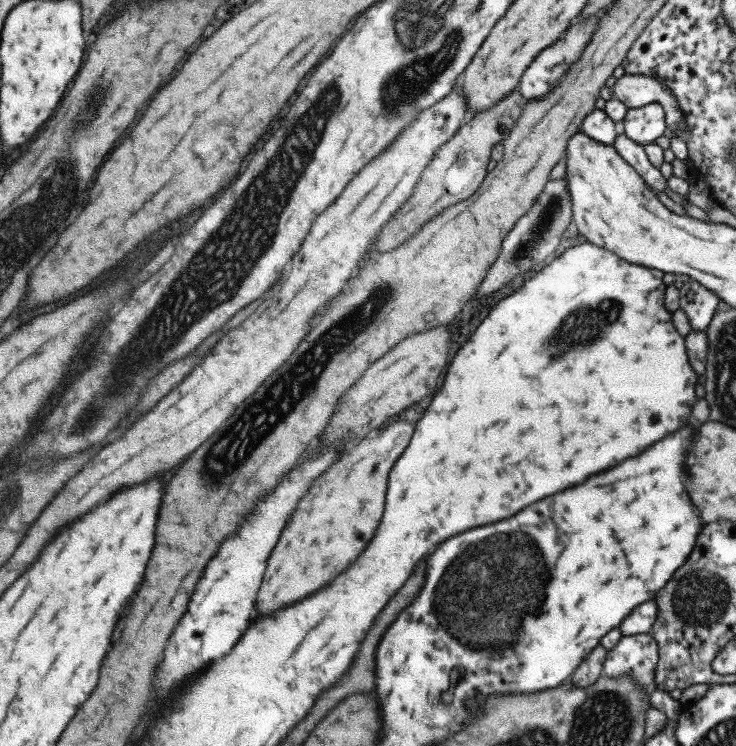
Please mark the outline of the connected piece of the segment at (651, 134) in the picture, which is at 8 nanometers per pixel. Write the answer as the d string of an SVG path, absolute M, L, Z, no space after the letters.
M659 103L626 110L625 116L618 123L618 129L627 138L633 139L637 144L653 143L666 129L664 122L664 110Z

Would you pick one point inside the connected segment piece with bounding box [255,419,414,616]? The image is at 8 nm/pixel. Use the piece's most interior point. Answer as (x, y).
(329, 528)

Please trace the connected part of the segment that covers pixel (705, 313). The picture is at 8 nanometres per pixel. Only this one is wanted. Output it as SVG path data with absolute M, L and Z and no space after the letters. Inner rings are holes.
M689 280L679 291L679 309L686 314L691 332L706 330L717 308L718 298L697 281Z

